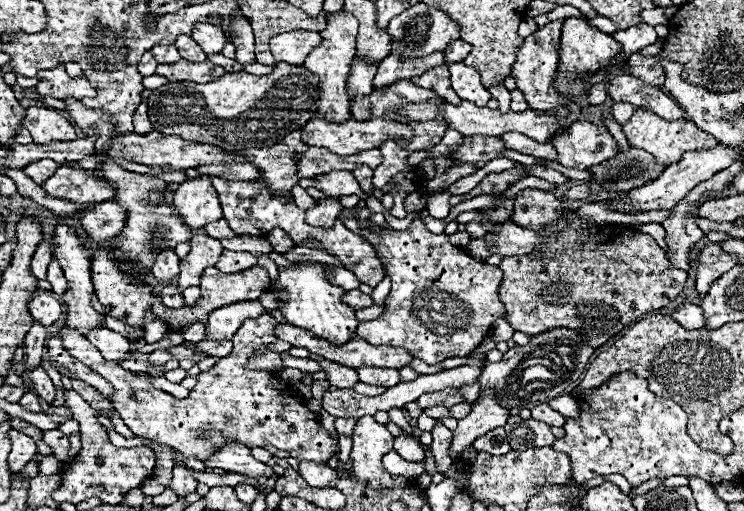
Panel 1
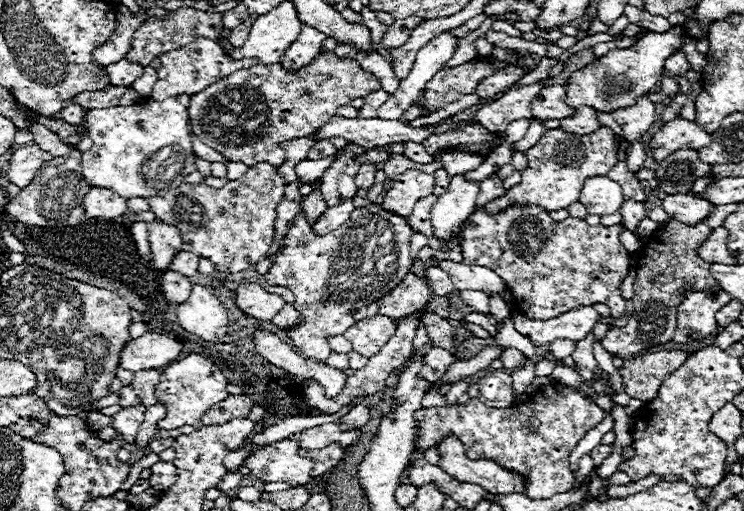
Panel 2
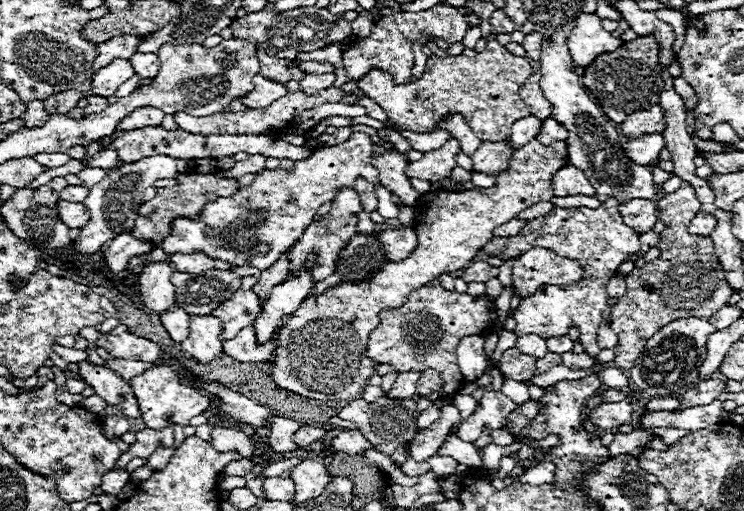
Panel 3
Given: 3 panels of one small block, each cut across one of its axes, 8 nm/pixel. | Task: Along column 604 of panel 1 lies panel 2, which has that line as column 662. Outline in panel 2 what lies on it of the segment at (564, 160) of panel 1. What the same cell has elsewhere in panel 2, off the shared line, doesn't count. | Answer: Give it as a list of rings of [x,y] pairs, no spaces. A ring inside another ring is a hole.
[[[676,118],[662,126],[652,138],[650,138],[650,150],[656,162],[662,162],[662,158],[668,158],[674,150],[682,148],[694,148],[700,150],[712,142],[712,134],[704,132],[696,122]]]

